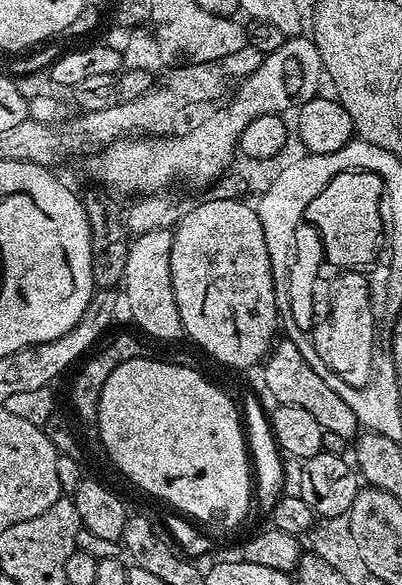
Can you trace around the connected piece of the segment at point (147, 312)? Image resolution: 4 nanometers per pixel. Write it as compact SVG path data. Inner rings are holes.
M156 229L136 234L130 240L127 251L123 301L129 304L129 313L134 323L142 329L140 332L146 338L154 337L157 341L177 341L185 337L183 319L179 319L179 307L175 303L175 291L171 283L173 232L173 229Z

